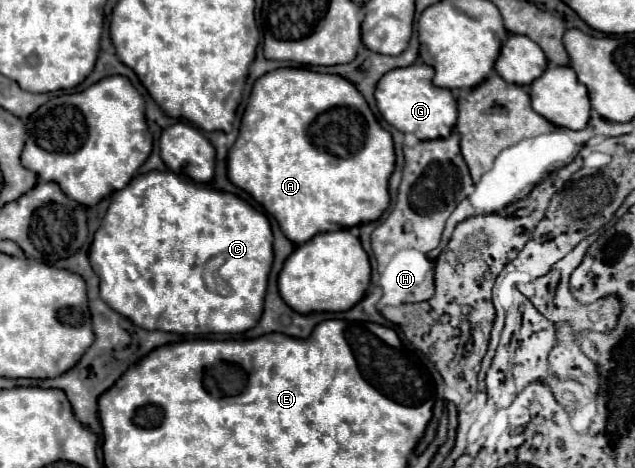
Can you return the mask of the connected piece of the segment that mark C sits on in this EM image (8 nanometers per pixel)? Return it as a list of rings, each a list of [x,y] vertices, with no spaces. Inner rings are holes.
[[[151,171],[143,175],[135,175],[133,181],[121,189],[121,193],[113,193],[113,199],[109,203],[109,209],[101,221],[101,227],[97,229],[91,249],[89,249],[89,261],[93,271],[99,275],[99,295],[101,299],[121,313],[123,317],[131,319],[135,325],[147,329],[147,331],[171,331],[181,335],[209,335],[209,333],[243,333],[251,329],[263,311],[263,297],[267,290],[268,275],[273,263],[273,235],[269,221],[263,213],[255,211],[247,201],[239,199],[237,195],[211,189],[211,185],[195,183],[191,179],[183,179],[171,171]]]

